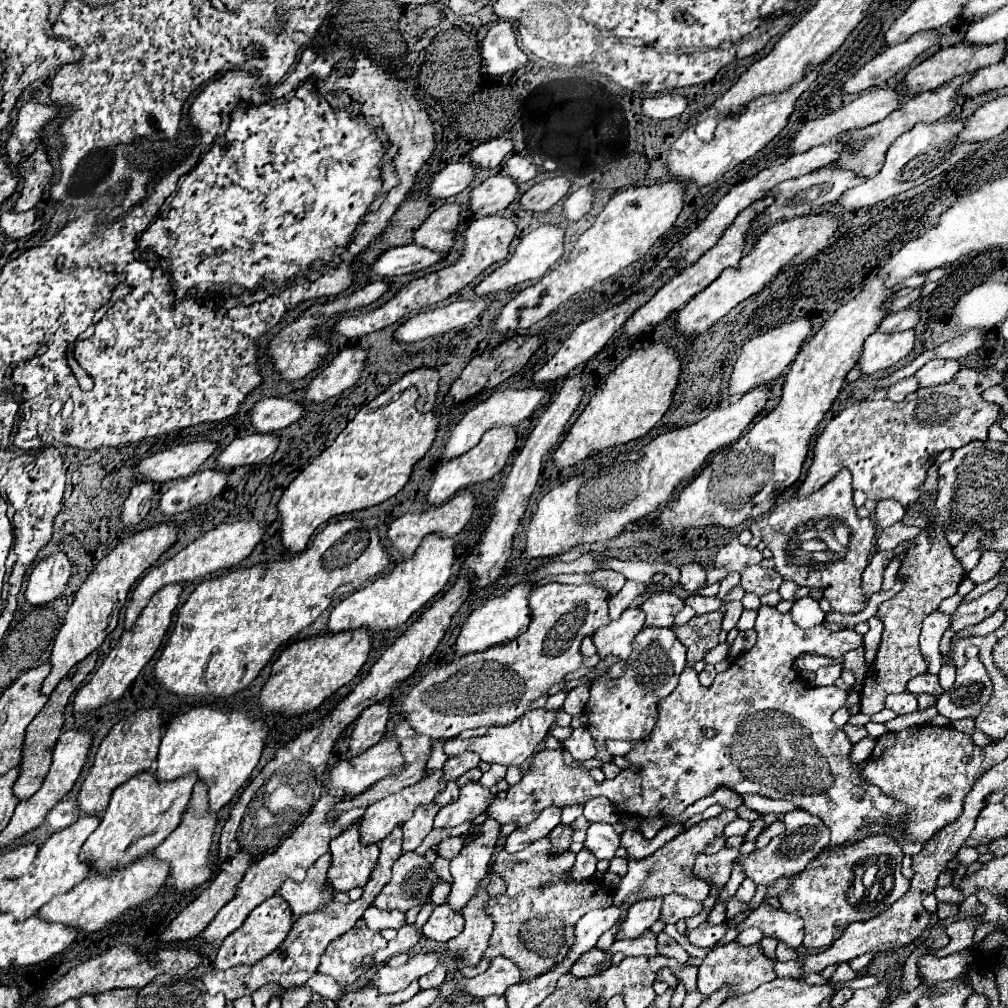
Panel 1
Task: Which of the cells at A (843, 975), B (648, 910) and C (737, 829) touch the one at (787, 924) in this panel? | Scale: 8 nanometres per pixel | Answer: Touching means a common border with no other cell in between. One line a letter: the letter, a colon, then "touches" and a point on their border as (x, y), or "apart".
A: apart
B: apart
C: apart

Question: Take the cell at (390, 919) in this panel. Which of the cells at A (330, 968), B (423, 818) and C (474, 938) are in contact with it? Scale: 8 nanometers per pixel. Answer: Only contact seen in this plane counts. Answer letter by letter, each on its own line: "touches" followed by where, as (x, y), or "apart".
A: touches (367, 926)
B: apart
C: apart

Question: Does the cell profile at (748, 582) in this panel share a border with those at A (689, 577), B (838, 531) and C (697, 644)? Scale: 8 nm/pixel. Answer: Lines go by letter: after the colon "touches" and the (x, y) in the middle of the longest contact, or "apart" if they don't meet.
A: apart
B: touches (779, 573)
C: apart

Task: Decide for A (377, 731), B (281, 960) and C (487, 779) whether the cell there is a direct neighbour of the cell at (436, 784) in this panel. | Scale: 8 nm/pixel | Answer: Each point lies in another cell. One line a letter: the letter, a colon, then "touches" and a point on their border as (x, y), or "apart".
A: apart
B: touches (388, 835)
C: apart

